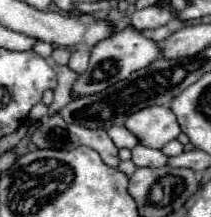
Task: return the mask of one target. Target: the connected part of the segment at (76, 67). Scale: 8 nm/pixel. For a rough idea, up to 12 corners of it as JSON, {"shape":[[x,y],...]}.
{"shape":[[74,50],[68,66],[82,74],[88,68],[88,50]]}

